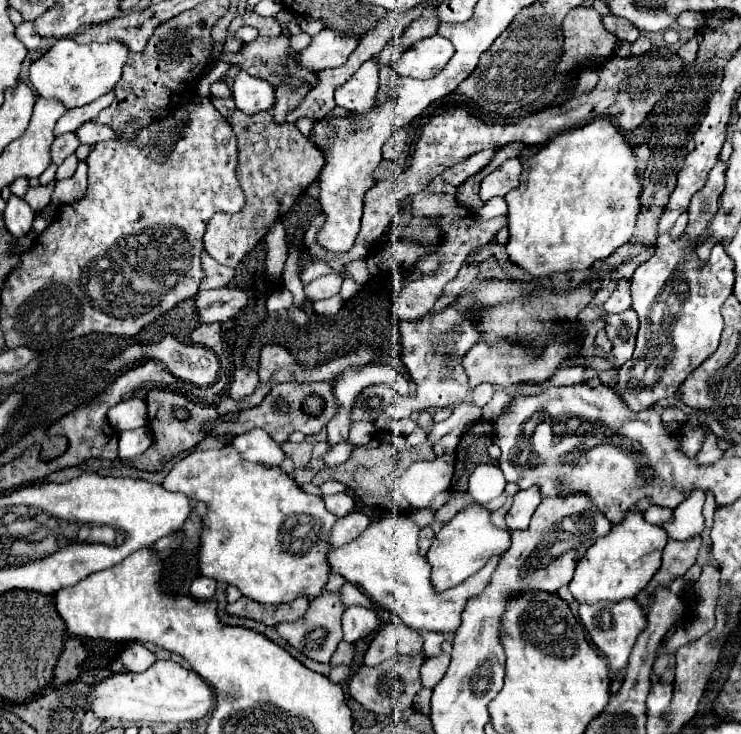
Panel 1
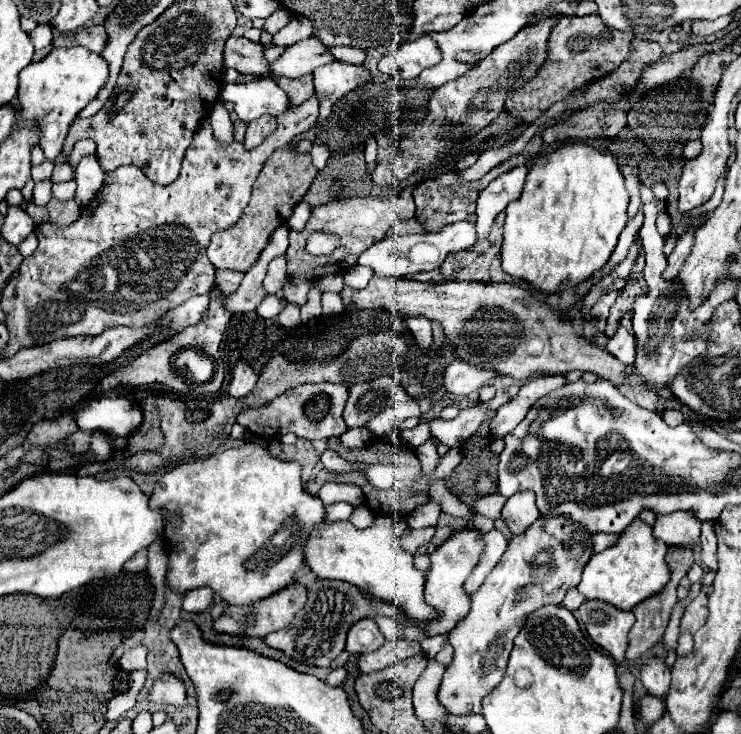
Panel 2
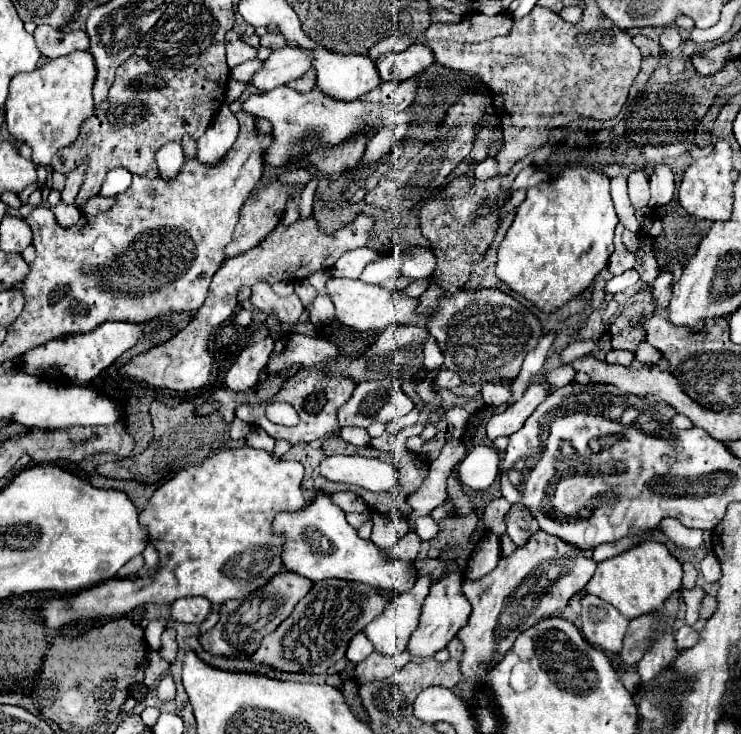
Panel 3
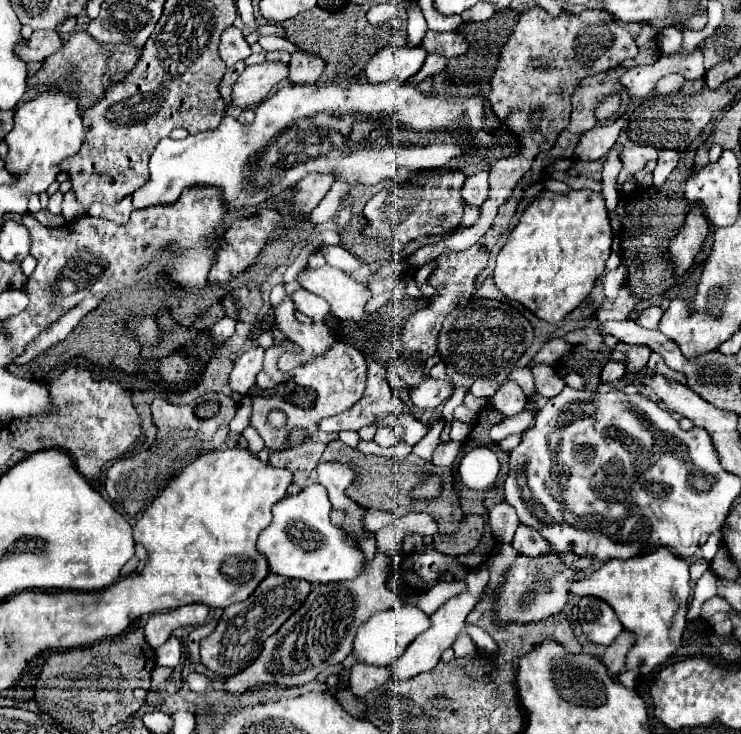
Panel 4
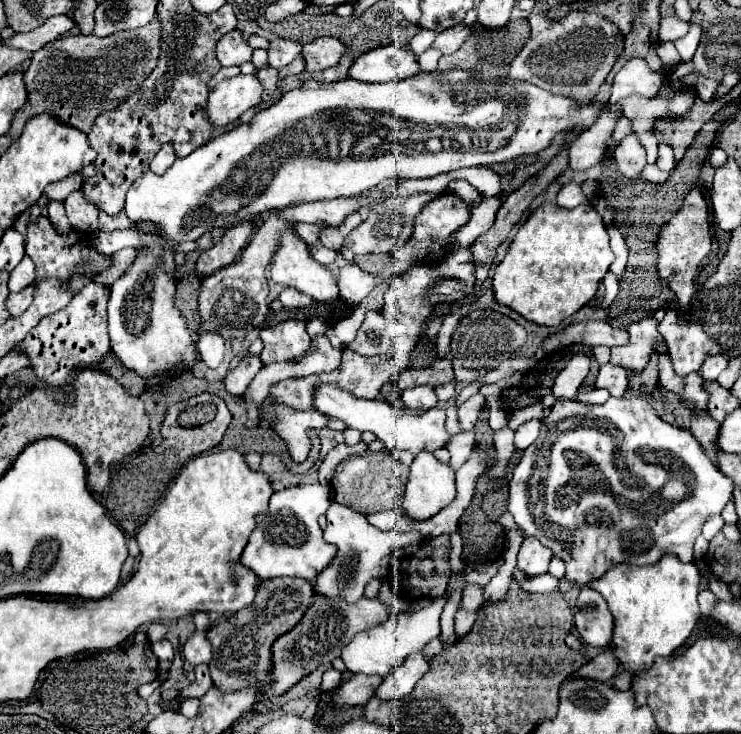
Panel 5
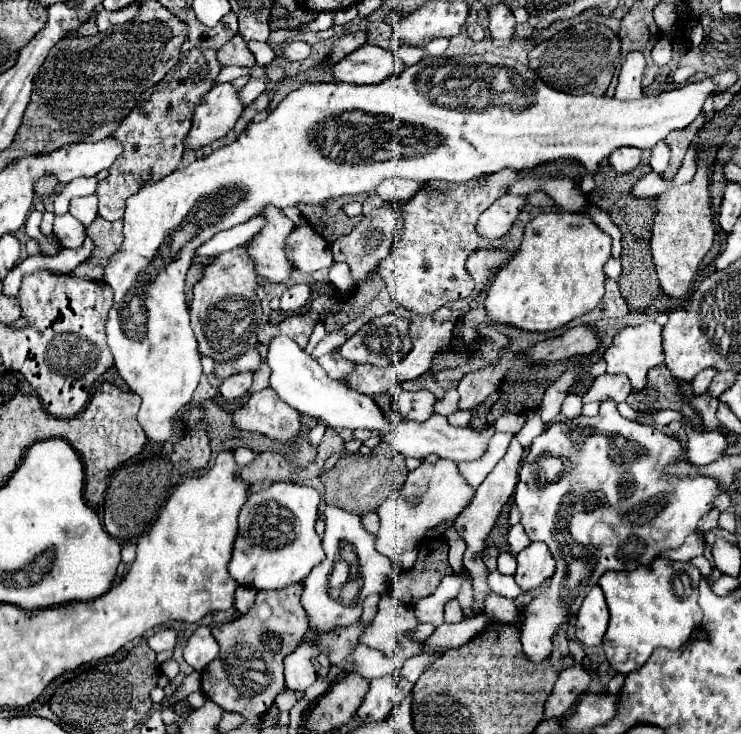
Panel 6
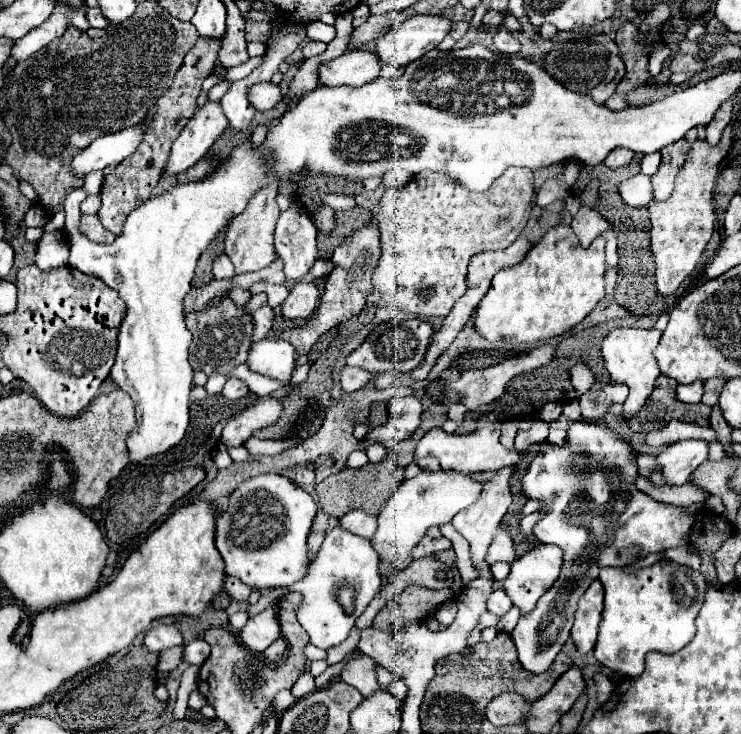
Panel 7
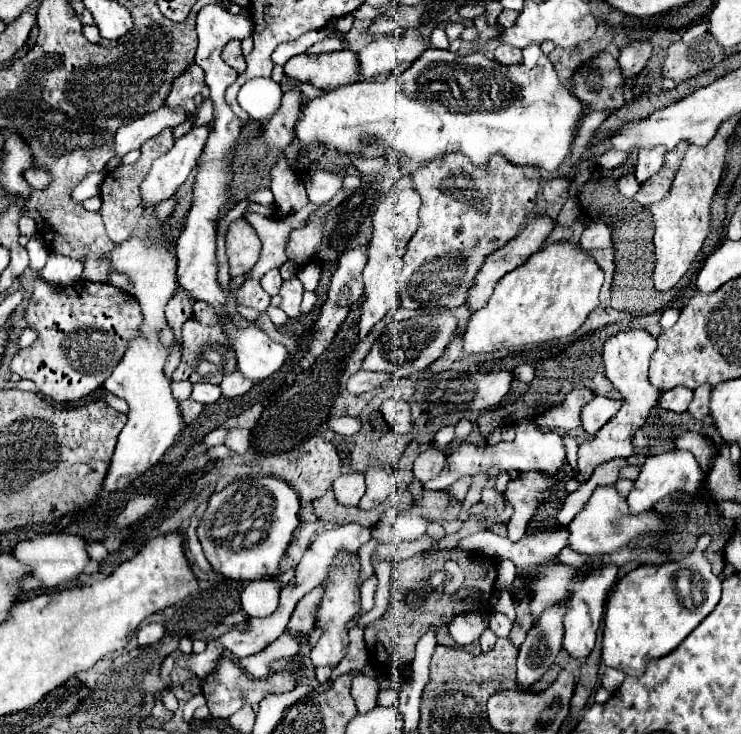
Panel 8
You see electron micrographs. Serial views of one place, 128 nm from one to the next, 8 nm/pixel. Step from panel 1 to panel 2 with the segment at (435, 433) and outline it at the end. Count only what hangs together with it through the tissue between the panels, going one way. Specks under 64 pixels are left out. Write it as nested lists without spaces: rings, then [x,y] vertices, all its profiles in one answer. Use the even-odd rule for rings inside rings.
[[[430,438],[424,446],[420,446],[420,448],[416,450],[416,454],[418,454],[420,462],[422,462],[422,470],[424,470],[426,474],[432,474],[432,472],[436,470],[438,462],[440,462],[440,456],[438,456],[438,452],[436,452],[436,446],[438,446],[438,440],[436,440],[436,438]]]

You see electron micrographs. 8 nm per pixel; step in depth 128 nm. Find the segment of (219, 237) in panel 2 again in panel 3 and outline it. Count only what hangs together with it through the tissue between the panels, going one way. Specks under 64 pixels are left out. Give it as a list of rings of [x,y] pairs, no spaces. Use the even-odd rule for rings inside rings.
[[[278,180],[264,184],[258,194],[252,194],[240,210],[240,222],[232,242],[226,246],[226,258],[258,246],[280,222],[286,202],[288,188]]]

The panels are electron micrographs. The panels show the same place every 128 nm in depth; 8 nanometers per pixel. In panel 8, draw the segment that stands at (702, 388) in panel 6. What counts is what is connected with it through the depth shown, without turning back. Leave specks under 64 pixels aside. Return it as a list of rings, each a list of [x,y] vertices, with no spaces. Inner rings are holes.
[[[678,386],[678,388],[668,390],[668,392],[664,392],[664,394],[660,396],[658,408],[662,408],[662,410],[672,410],[672,412],[680,414],[680,412],[686,412],[690,400],[692,400],[692,390]]]

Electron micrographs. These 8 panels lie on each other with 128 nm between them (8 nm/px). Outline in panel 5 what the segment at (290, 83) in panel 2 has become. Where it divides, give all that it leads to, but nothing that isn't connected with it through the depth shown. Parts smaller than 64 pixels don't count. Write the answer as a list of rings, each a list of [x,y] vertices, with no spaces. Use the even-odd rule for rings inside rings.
[[[320,38],[304,46],[302,54],[306,58],[306,70],[326,70],[330,66],[336,66],[342,54],[346,52],[344,44],[336,38]]]

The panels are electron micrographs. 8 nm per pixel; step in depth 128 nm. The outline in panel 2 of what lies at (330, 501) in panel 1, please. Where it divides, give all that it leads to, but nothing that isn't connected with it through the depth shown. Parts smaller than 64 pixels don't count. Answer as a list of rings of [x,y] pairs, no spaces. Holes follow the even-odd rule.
[[[338,502],[338,504],[332,504],[326,508],[326,518],[328,520],[348,520],[350,514],[352,514],[352,506],[350,504],[344,504],[344,502]]]

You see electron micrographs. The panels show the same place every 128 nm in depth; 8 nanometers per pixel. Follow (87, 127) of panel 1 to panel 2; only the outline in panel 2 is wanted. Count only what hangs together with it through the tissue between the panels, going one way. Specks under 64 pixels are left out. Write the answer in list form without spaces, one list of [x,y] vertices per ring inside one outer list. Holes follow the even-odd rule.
[[[80,140],[80,142],[74,146],[74,150],[72,150],[72,154],[70,154],[70,160],[68,160],[70,166],[72,166],[72,170],[76,170],[80,158],[90,156],[90,154],[96,154],[96,144],[92,144],[92,140]]]

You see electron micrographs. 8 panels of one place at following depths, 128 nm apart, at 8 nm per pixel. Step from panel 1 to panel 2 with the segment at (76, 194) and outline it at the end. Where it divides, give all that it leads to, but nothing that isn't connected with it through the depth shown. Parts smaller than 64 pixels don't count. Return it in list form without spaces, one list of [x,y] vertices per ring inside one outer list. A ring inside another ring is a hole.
[[[70,180],[70,182],[54,184],[54,186],[52,186],[52,194],[54,194],[58,200],[74,198],[74,194],[76,194],[76,182],[74,182],[74,180]]]

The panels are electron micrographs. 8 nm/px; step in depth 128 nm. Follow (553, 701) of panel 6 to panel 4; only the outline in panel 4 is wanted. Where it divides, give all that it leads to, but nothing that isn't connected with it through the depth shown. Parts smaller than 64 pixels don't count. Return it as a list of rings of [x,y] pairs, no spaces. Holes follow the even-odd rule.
[[[622,632],[602,654],[602,664],[608,668],[608,674],[614,678],[616,674],[622,672],[624,662],[626,662],[626,652],[632,648],[632,634]]]

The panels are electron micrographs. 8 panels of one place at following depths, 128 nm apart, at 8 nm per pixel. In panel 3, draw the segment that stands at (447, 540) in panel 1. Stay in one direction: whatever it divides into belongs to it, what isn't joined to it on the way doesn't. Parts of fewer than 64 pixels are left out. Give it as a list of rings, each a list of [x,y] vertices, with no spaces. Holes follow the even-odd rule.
[[[448,572],[440,582],[430,586],[430,594],[424,600],[422,606],[422,616],[420,616],[420,626],[418,630],[410,636],[408,642],[408,652],[412,658],[432,658],[438,650],[444,650],[452,638],[456,638],[456,632],[468,624],[468,616],[472,614],[472,606],[468,604],[466,596],[460,590],[460,582],[464,580],[462,572]]]

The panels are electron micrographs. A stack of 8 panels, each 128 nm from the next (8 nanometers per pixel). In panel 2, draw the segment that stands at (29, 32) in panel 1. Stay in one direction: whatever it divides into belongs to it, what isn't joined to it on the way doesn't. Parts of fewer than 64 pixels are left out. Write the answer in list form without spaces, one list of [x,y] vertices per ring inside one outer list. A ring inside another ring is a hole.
[[[38,24],[30,32],[30,40],[32,40],[32,44],[34,44],[36,50],[40,50],[44,46],[50,46],[50,42],[52,42],[52,28],[48,28],[46,24]]]

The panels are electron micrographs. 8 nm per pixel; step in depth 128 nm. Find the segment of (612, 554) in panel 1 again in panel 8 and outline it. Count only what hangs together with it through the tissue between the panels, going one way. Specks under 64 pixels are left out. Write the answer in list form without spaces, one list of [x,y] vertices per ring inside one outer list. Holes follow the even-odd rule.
[[[694,558],[694,570],[702,576],[702,604],[692,604],[692,600],[680,596],[676,586],[676,576],[680,572],[680,562],[666,564],[642,564],[628,572],[610,592],[606,604],[606,626],[602,640],[602,662],[610,668],[622,670],[626,676],[642,676],[646,662],[652,658],[662,658],[670,654],[718,604],[722,580],[712,574],[710,562],[704,558]],[[500,590],[500,592],[496,592],[496,598],[492,598],[492,610],[504,612],[510,620],[516,620],[516,612],[514,612],[514,608],[512,608],[510,602],[512,602],[510,600],[510,592]]]

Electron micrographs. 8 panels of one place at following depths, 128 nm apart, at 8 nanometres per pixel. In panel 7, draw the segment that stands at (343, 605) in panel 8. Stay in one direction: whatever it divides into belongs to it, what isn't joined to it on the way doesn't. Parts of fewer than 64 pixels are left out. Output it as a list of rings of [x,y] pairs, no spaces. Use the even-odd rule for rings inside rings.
[[[336,526],[324,538],[324,544],[322,544],[318,556],[314,558],[312,566],[308,568],[306,576],[300,582],[286,588],[270,589],[266,594],[260,596],[255,605],[249,605],[247,613],[249,617],[253,617],[286,592],[300,592],[304,596],[304,600],[302,600],[300,610],[298,610],[298,620],[300,620],[302,628],[308,632],[310,642],[322,650],[328,650],[332,646],[342,644],[348,638],[352,626],[356,624],[356,618],[364,612],[364,608],[378,594],[380,584],[382,584],[382,580],[378,576],[378,562],[380,562],[380,558],[372,550],[368,540],[354,536],[348,530],[342,530],[340,526]],[[344,584],[354,588],[354,612],[352,614],[344,614],[344,608],[340,606],[340,602],[336,598],[338,588]]]

